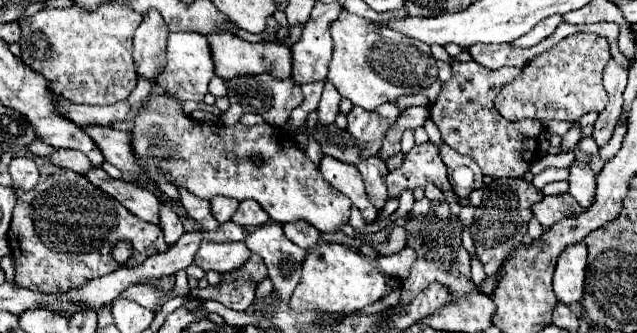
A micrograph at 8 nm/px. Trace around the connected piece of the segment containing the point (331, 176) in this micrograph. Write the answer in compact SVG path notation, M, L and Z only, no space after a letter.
M322 156L318 168L320 168L320 174L324 176L326 182L334 184L334 188L338 188L342 194L346 194L352 200L352 204L356 208L360 208L366 222L374 220L376 206L366 196L364 182L362 182L362 176L360 176L358 168L354 168L352 164L334 160L330 156Z

